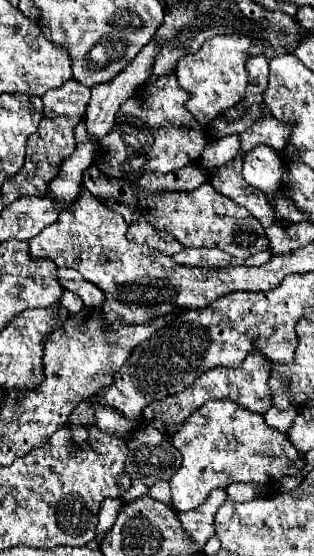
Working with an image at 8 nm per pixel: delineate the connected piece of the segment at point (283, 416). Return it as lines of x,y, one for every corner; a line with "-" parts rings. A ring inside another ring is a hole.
290,406
290,408
286,408
286,410
278,410
278,408
268,408
268,412
264,414
264,420
266,420
266,424
270,426
270,428
274,428
274,430
282,430
284,434
286,434
286,430
290,428
290,422
292,422
292,418
294,418
294,414
298,414
298,410
294,408
294,406

